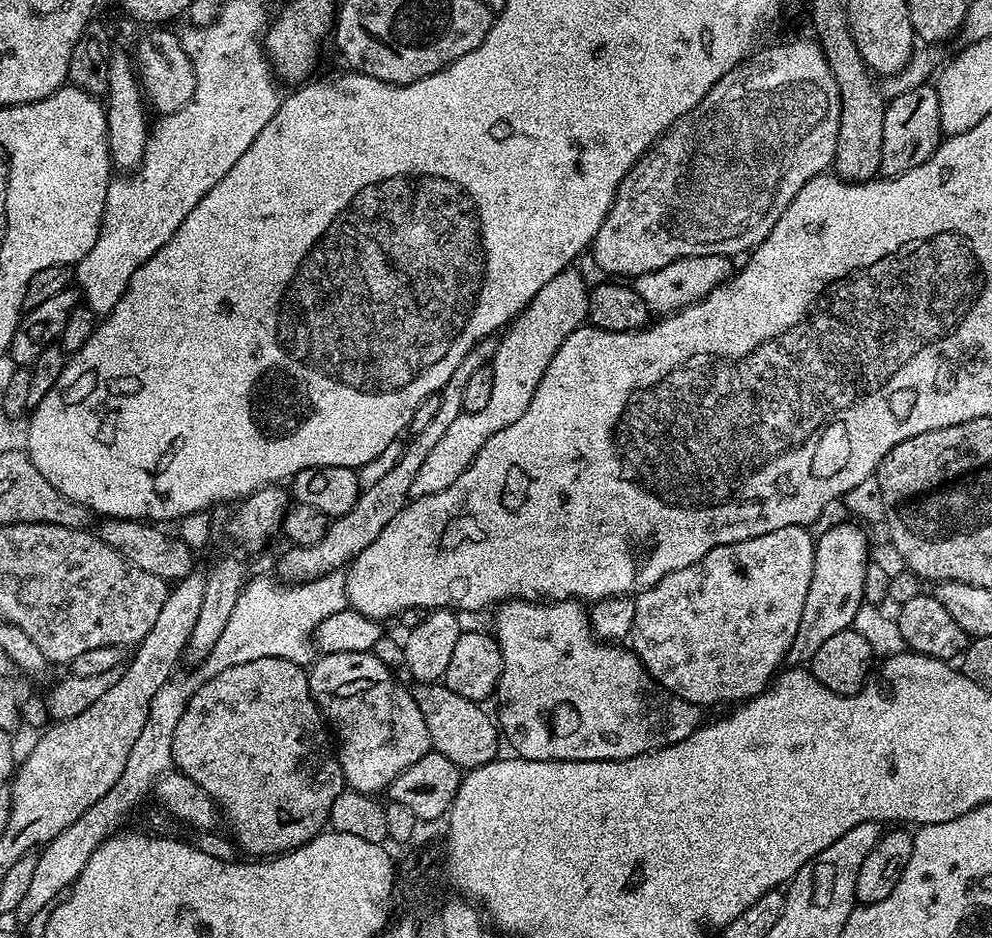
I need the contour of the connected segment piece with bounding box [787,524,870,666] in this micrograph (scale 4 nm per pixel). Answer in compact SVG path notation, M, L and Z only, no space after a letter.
M836 524L815 541L816 557L810 578L810 590L806 590L806 606L802 610L802 622L798 622L798 634L788 651L787 663L792 666L811 665L814 654L832 635L852 627L854 614L865 603L863 583L870 563L868 536L852 524Z

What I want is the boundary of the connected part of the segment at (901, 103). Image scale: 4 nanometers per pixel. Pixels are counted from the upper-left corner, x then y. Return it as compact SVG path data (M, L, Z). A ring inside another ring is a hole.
M931 83L919 84L916 88L891 97L887 101L882 122L881 173L891 178L922 166L922 162L926 162L934 154L941 139L938 94Z

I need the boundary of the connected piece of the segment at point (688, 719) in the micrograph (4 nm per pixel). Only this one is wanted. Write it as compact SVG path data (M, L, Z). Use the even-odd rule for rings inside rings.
M506 600L495 612L494 635L500 643L504 663L498 689L501 700L498 727L503 739L512 743L517 757L525 760L625 760L653 751L661 741L676 744L700 727L701 709L697 705L669 691L660 694L664 696L656 696L658 685L635 652L619 643L598 639L592 630L589 609L583 603Z

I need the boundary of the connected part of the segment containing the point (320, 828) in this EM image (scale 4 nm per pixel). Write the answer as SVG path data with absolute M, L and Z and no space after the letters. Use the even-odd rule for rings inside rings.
M258 658L254 662L242 662L242 666L230 666L228 670L222 670L222 674L207 680L193 694L182 718L178 718L178 730L174 730L172 763L178 771L194 778L194 782L198 782L198 786L202 786L202 790L206 790L206 794L215 802L217 809L222 813L223 819L224 816L228 819L235 843L243 851L245 848L252 855L249 857L275 858L283 853L292 852L295 848L301 848L302 845L310 842L329 827L330 806L334 806L334 798L338 798L338 794L346 791L344 771L339 759L334 755L333 748L334 744L330 739L326 721L310 690L308 672L301 665L286 658Z

